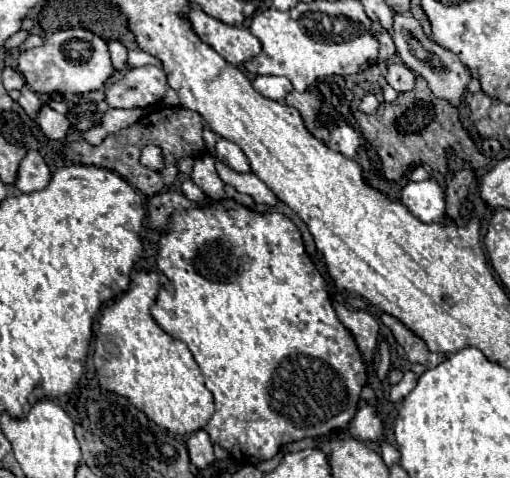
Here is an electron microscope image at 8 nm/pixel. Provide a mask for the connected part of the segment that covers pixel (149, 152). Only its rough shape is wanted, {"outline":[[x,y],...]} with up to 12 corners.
{"outline":[[145,146],[141,164],[153,172],[161,170],[161,148]]}

